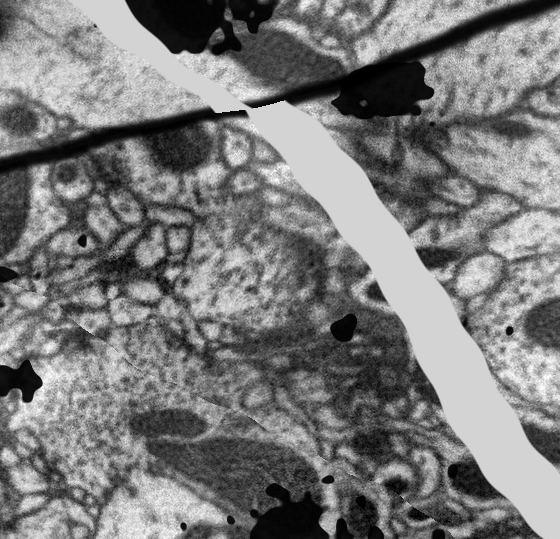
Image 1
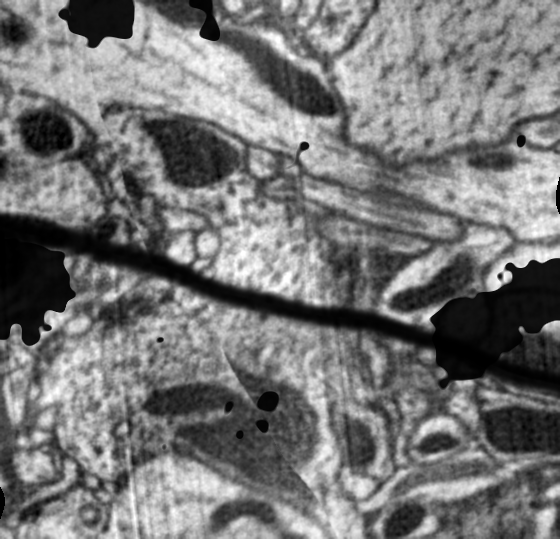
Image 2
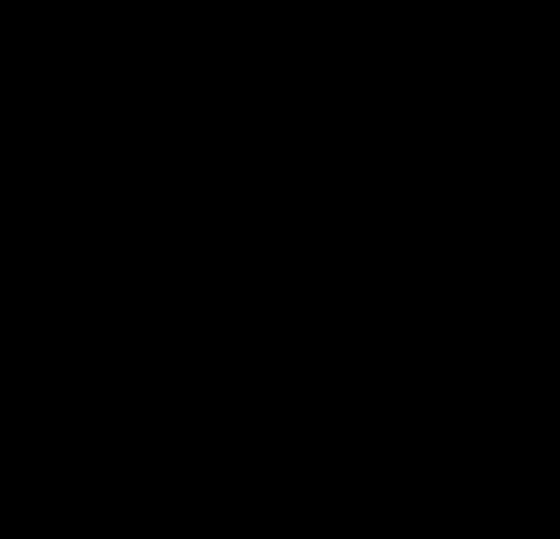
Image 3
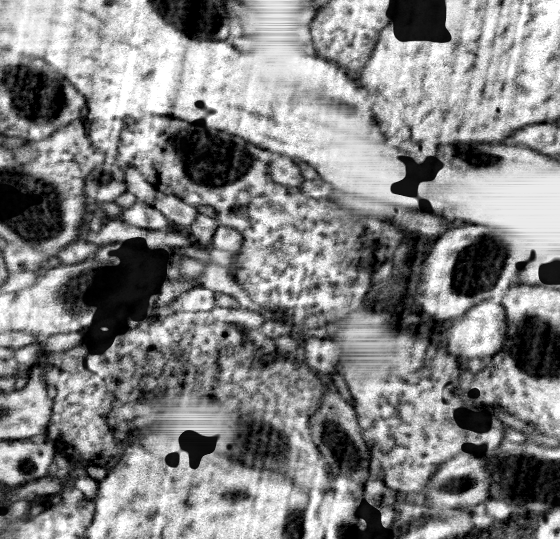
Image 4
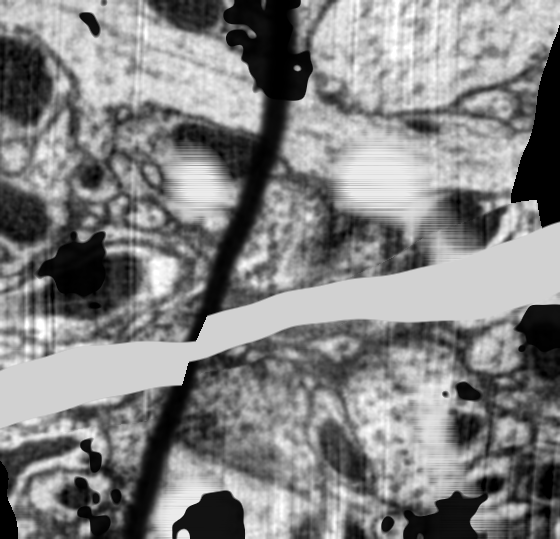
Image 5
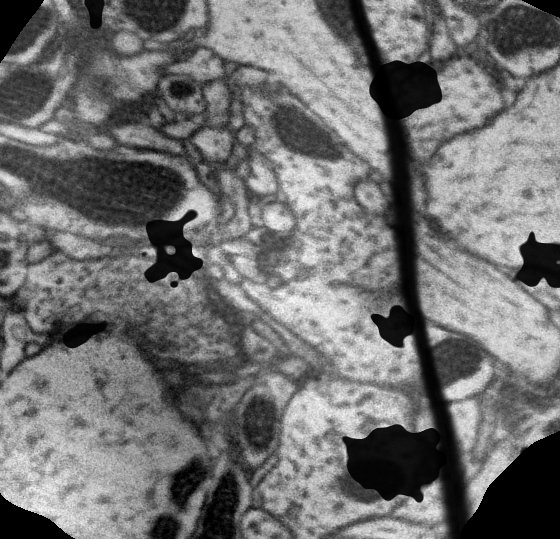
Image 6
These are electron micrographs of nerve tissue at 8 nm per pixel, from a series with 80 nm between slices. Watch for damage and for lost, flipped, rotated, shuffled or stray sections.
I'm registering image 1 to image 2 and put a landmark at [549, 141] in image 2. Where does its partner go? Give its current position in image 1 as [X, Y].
[551, 111]

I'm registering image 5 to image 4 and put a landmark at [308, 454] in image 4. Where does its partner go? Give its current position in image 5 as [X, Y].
[314, 475]

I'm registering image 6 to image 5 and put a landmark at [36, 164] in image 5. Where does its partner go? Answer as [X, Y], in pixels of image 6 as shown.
[142, 57]

